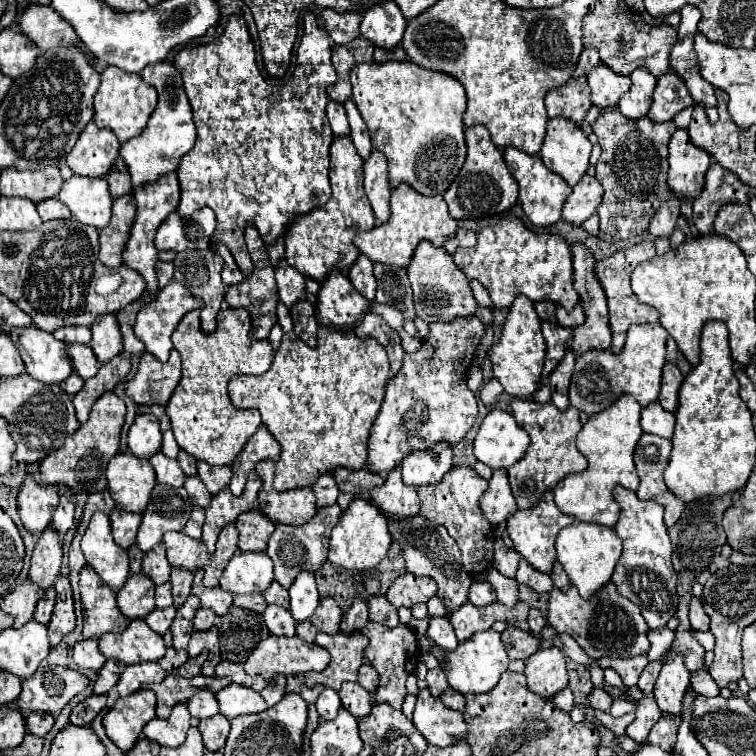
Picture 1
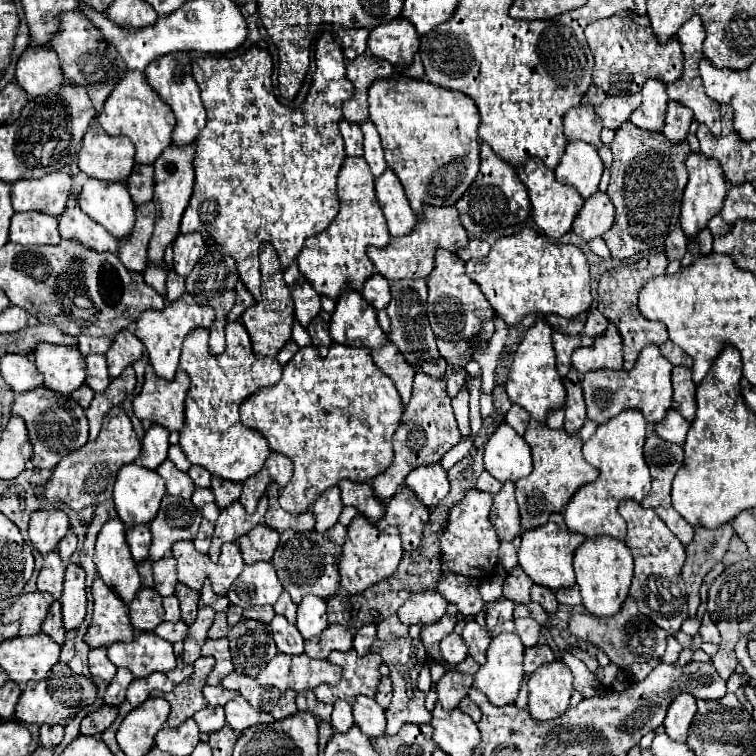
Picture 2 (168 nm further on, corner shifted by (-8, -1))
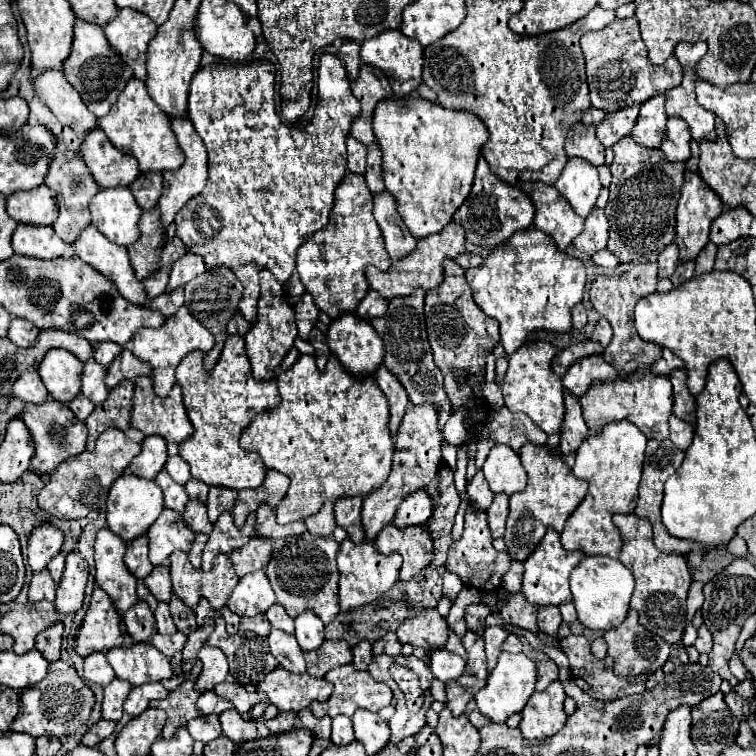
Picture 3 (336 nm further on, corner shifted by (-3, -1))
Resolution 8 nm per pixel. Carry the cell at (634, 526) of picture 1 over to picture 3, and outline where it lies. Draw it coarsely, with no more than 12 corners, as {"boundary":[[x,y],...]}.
{"boundary":[[615,513],[631,609],[669,645],[683,637],[687,561],[653,543],[649,519]]}

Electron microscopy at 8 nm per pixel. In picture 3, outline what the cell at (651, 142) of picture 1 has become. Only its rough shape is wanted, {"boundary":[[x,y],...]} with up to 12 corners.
{"boundary":[[613,145],[607,249],[655,263],[675,237],[685,163]]}

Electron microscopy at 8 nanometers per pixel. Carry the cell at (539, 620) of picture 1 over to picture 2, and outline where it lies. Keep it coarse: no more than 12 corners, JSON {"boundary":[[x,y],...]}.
{"boundary":[[516,619],[516,633],[526,647],[534,647],[540,625],[534,619]]}

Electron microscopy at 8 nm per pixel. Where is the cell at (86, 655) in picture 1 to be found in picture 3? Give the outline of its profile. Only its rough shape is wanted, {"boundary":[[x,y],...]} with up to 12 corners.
{"boundary":[[105,653],[85,657],[85,679],[103,687],[115,679]]}

